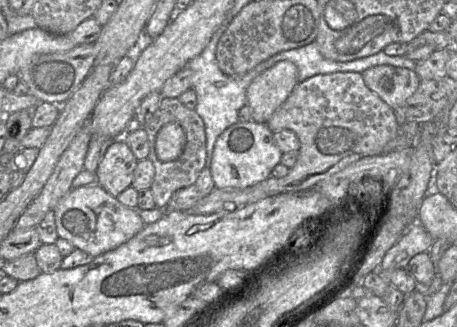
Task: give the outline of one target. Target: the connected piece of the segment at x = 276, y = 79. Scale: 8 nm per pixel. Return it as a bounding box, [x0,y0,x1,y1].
[246,61,298,123]

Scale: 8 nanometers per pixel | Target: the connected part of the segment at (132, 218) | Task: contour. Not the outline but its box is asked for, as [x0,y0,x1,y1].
[54,184,145,257]

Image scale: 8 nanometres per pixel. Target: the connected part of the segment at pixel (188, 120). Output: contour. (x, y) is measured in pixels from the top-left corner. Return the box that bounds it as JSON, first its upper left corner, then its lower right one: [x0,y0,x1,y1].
[143,97,206,209]

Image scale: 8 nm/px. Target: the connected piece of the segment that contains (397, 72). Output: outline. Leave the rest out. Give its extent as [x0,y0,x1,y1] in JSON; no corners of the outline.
[362,65,421,109]

